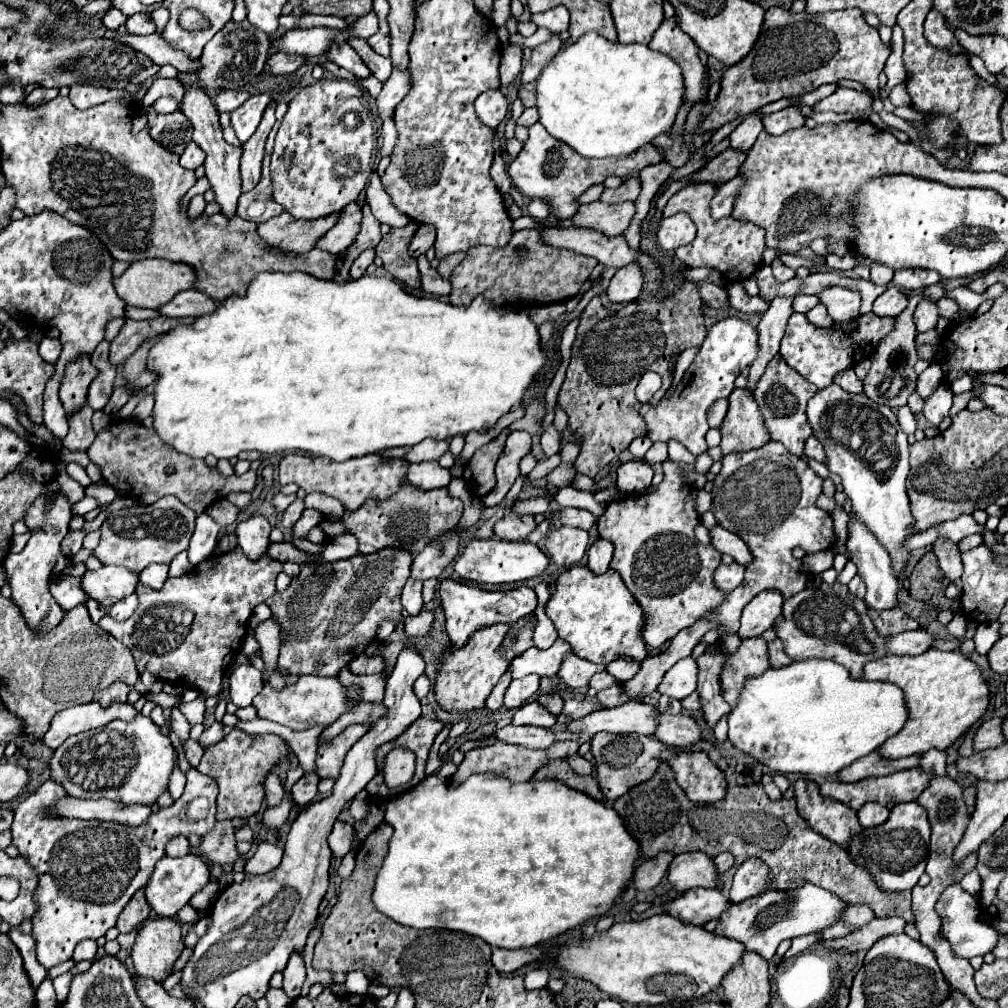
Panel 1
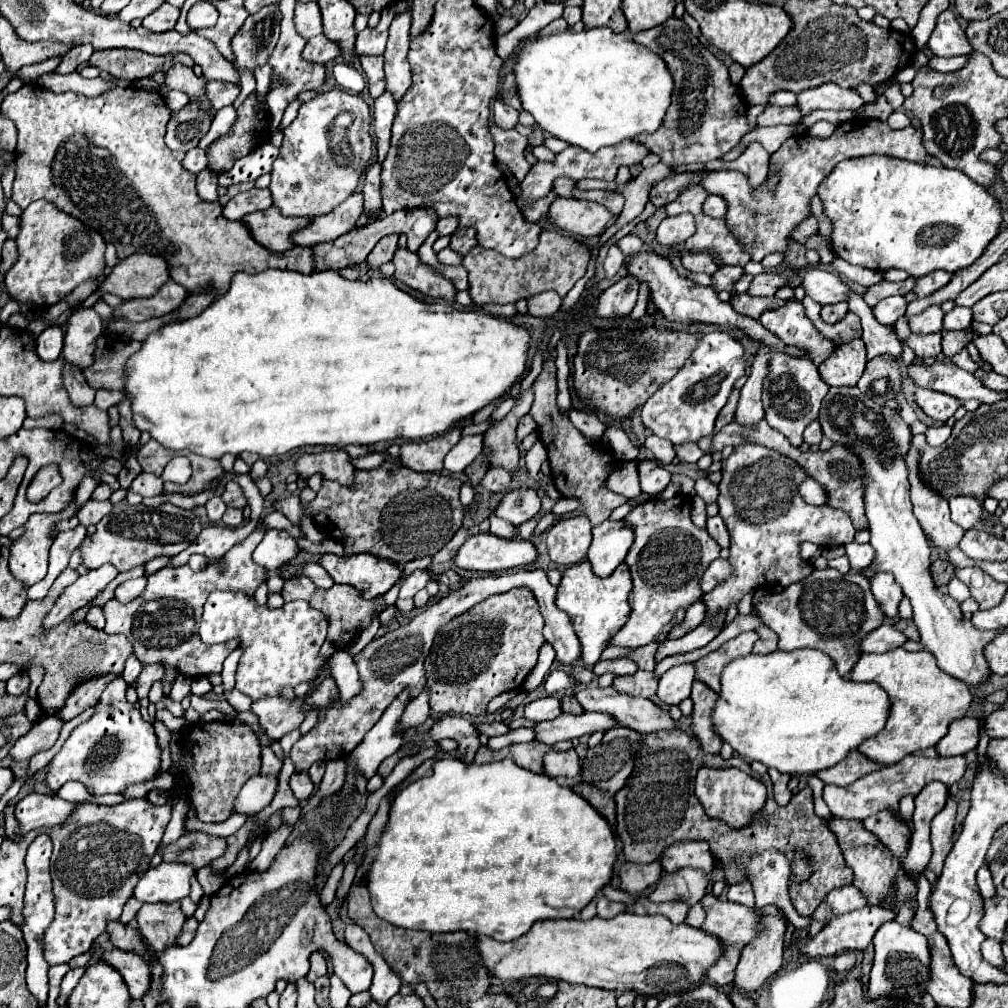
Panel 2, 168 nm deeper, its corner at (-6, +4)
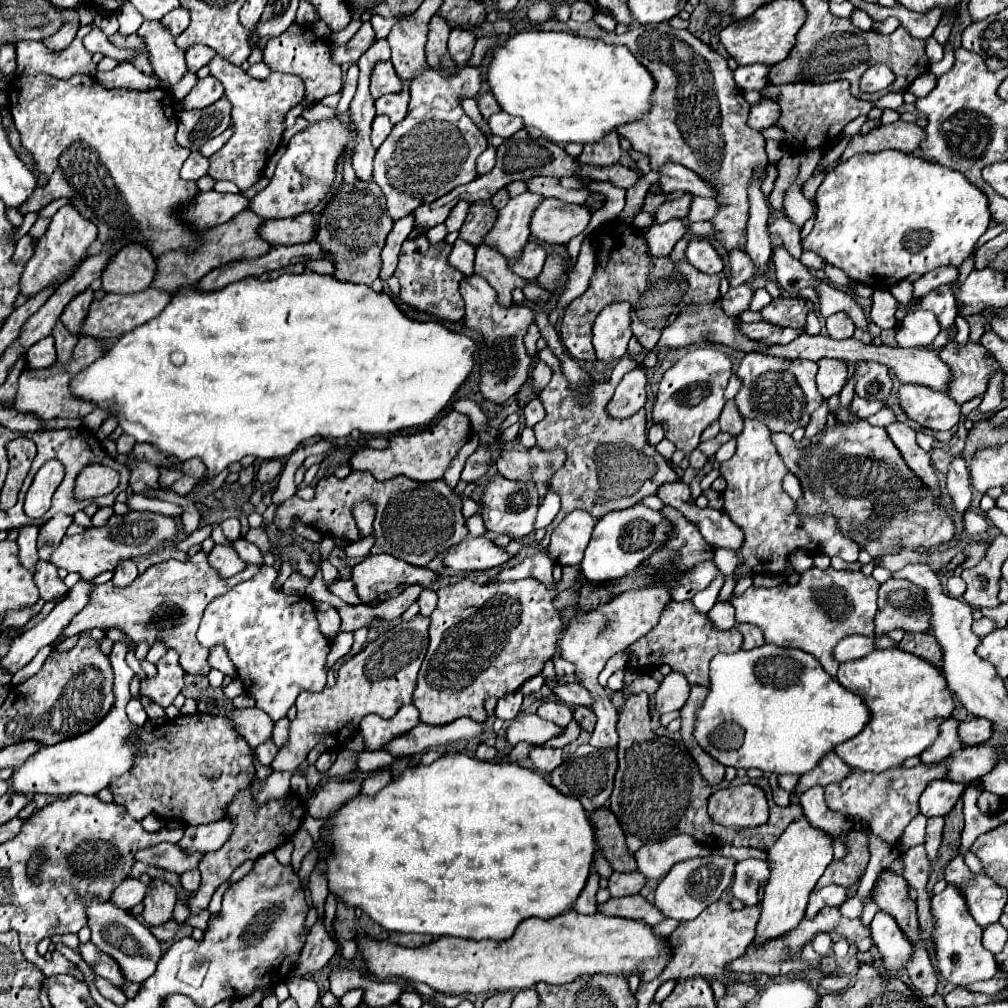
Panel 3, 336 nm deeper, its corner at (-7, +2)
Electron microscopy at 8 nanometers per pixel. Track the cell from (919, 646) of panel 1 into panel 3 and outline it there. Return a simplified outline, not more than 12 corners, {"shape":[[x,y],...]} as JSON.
{"shape":[[845,637],[835,647],[837,661],[861,659],[875,651],[875,637]]}

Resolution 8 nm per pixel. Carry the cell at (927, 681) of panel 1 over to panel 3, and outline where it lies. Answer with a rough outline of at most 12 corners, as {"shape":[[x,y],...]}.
{"shape":[[883,649],[837,681],[873,715],[835,747],[861,771],[899,767],[955,709],[927,659]]}

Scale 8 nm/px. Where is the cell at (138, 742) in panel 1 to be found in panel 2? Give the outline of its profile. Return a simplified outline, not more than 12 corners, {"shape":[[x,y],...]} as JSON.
{"shape":[[122,675],[54,755],[46,785],[90,795],[154,779],[154,727]]}

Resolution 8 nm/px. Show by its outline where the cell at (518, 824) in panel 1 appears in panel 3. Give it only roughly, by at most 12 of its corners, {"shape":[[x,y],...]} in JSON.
{"shape":[[439,757],[325,825],[387,931],[505,941],[589,879],[579,799]]}

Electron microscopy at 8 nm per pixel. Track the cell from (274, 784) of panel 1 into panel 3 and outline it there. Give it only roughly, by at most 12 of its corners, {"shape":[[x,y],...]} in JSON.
{"shape":[[273,741],[255,749],[261,765],[271,767],[277,751]]}

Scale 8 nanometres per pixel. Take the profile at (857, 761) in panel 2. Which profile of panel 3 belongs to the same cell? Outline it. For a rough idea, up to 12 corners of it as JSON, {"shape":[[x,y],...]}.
{"shape":[[835,753],[799,779],[795,793],[841,783],[853,769]]}

